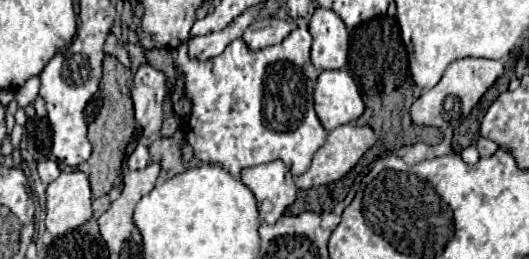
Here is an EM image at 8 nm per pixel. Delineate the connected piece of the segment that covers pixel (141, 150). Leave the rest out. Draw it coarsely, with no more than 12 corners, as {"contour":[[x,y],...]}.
{"contour":[[138,144],[128,158],[130,170],[148,166],[148,146]]}

